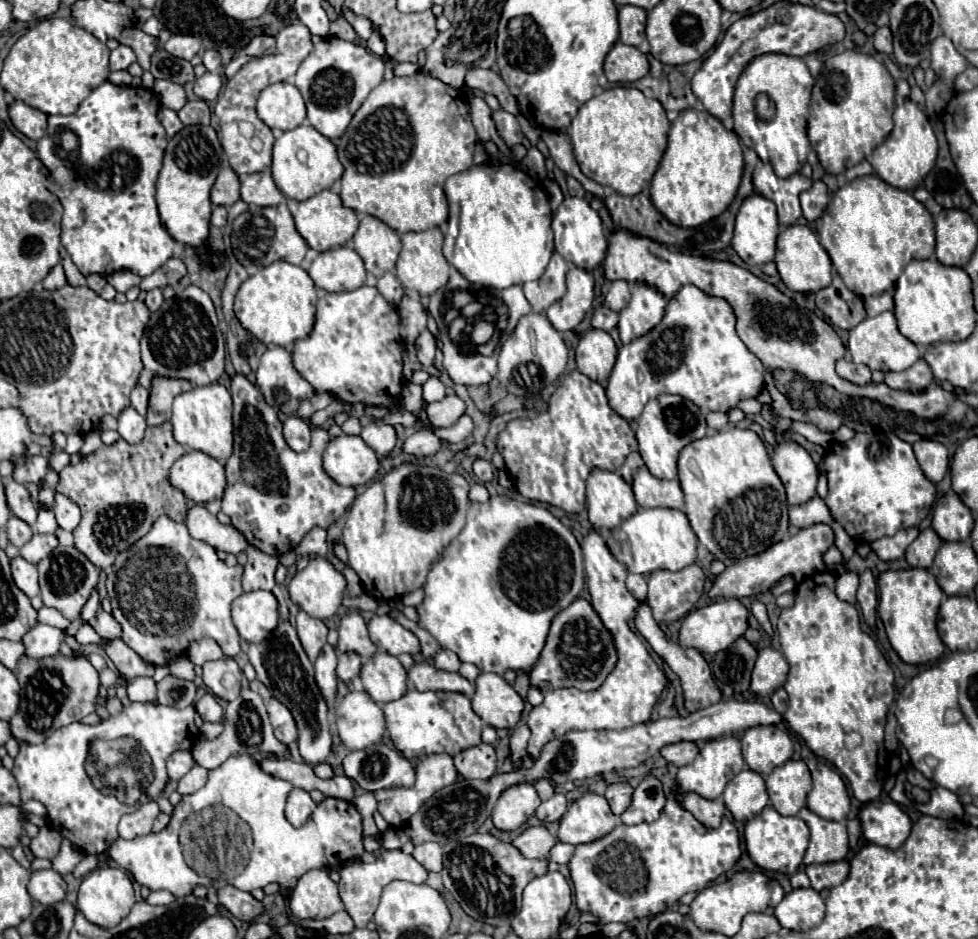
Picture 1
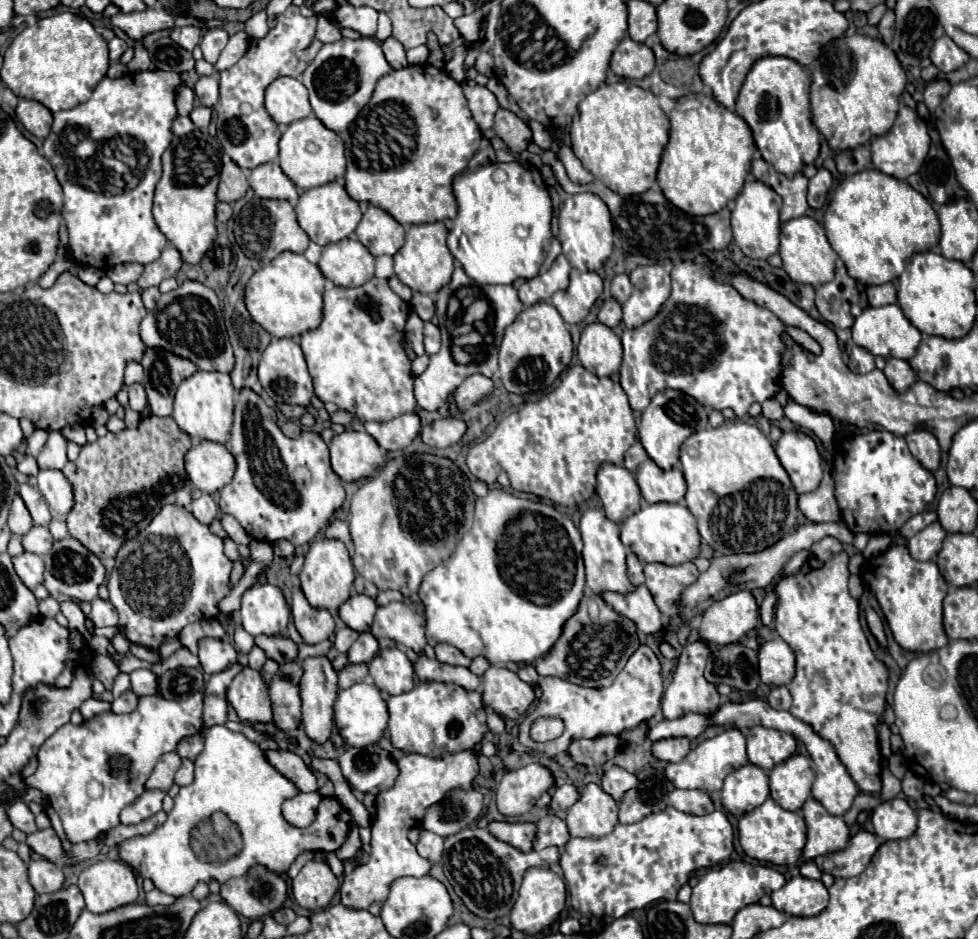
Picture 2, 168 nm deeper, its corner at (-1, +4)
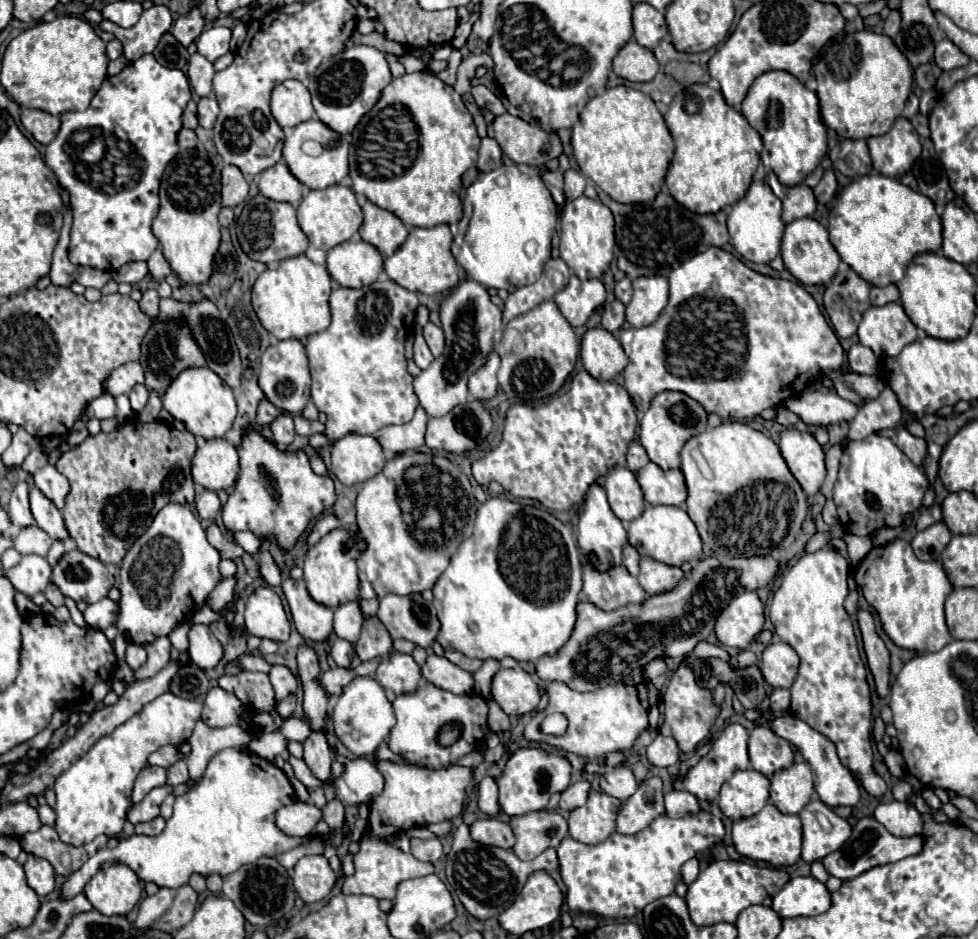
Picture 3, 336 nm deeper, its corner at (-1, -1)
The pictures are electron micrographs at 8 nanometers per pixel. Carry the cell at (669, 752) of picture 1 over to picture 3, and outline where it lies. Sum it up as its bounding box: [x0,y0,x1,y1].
[648,733,680,767]

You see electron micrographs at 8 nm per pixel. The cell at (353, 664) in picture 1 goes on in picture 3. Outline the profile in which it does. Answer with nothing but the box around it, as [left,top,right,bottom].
[356,617,392,661]

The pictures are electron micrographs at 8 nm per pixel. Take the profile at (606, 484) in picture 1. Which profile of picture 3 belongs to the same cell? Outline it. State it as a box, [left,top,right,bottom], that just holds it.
[604,467,644,521]

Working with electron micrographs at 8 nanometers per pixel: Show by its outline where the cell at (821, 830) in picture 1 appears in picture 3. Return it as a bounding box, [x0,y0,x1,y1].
[800,799,850,863]

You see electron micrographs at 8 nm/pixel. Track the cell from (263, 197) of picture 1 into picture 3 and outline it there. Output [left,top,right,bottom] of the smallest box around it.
[258,161,304,207]

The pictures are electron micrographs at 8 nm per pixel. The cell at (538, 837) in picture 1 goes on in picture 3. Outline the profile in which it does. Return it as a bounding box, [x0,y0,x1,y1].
[470,819,514,849]

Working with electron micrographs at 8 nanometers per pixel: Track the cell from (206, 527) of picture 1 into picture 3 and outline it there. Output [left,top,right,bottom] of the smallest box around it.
[196,491,222,519]

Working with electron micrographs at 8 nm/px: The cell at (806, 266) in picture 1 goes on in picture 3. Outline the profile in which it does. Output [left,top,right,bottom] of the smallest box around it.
[782,217,840,285]

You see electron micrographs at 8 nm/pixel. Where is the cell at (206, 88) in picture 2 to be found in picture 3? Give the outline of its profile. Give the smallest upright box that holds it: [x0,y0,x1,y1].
[198,95,219,131]

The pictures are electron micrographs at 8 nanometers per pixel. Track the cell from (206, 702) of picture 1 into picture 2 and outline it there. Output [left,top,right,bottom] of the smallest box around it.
[204,696,228,726]

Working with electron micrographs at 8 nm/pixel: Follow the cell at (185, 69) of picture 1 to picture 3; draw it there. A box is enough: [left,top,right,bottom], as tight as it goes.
[152,33,190,69]

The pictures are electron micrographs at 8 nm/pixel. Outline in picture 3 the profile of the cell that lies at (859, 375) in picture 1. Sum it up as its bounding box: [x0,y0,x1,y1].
[848,343,878,375]

